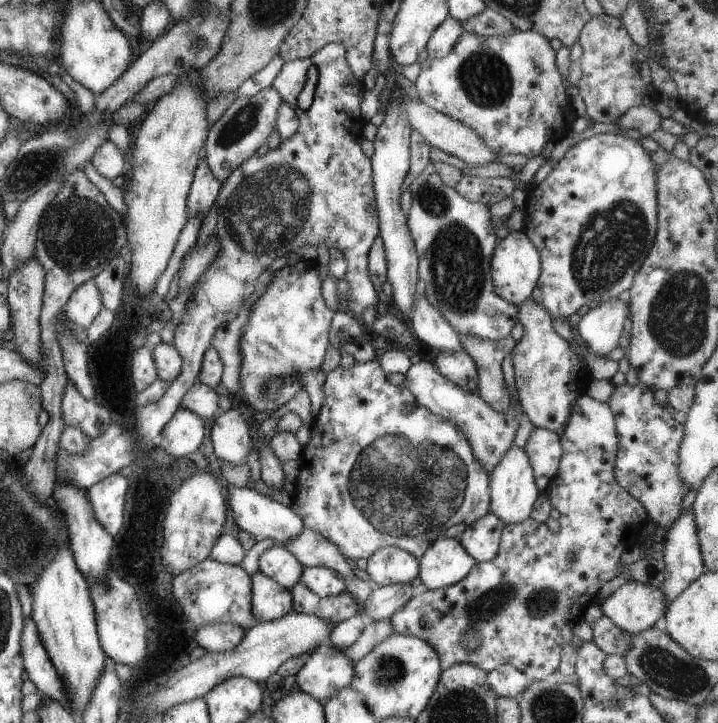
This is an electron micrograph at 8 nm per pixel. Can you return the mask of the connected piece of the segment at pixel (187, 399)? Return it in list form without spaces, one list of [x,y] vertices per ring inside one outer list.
[[[197,380],[182,397],[180,407],[187,408],[206,420],[220,411],[219,396],[215,389]]]

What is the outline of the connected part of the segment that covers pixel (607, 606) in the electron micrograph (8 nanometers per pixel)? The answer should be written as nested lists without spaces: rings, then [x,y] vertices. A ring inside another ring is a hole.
[[[630,579],[605,598],[600,608],[617,626],[634,634],[665,616],[667,602],[662,589]]]

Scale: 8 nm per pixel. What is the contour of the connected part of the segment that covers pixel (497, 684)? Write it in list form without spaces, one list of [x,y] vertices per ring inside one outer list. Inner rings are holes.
[[[504,663],[487,673],[487,683],[498,697],[515,697],[531,683],[531,680],[514,665]]]

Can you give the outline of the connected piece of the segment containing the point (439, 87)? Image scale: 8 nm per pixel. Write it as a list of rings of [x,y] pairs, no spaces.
[[[463,31],[454,48],[442,58],[427,57],[415,82],[417,94],[435,111],[443,112],[471,126],[491,151],[502,154],[522,154],[534,158],[548,142],[558,142],[571,132],[577,113],[570,105],[562,75],[556,67],[555,51],[549,38],[536,31],[512,31],[507,35],[486,38]]]

